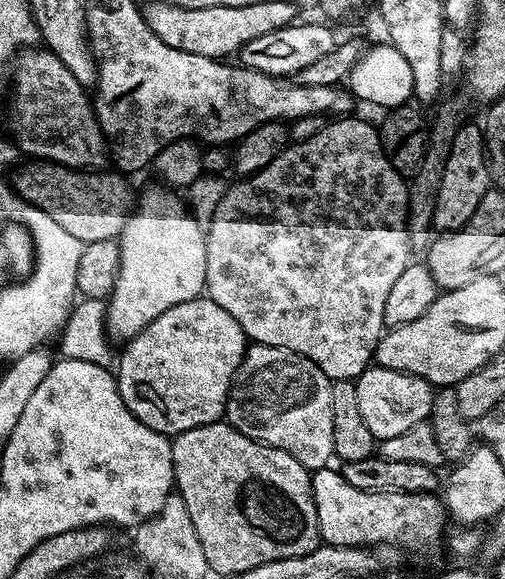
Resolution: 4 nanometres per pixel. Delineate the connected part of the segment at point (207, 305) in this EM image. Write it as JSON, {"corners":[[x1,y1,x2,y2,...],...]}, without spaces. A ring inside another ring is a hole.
{"corners":[[201,296,186,300,186,304,174,304,174,308,166,308,158,320,150,320,150,324,146,324,138,336,123,343,120,363,114,366,116,387,128,411,142,420,146,428,165,436,175,436,225,417,228,390,249,345,249,339,245,338,238,320,234,320,226,308,218,308,212,298]]}

